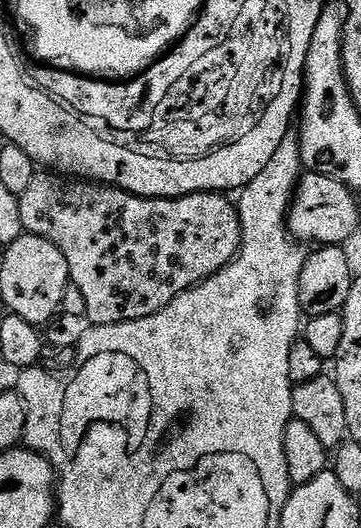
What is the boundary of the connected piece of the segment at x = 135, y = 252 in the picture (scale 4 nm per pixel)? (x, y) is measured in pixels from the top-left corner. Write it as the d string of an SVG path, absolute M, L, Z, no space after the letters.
M36 173L32 182L28 184L28 190L18 196L18 208L20 209L20 221L25 234L44 237L64 253L64 261L68 261L68 273L71 284L80 289L86 306L85 315L95 327L112 325L113 323L127 323L143 319L149 315L155 315L160 309L164 309L180 293L190 291L204 280L210 279L216 273L227 267L238 255L242 248L242 219L238 216L238 208L233 202L230 203L225 194L213 191L198 191L195 195L180 195L176 199L145 199L143 195L133 195L130 191L122 191L118 187L107 187L93 181L75 181L70 177L63 177L58 173Z

